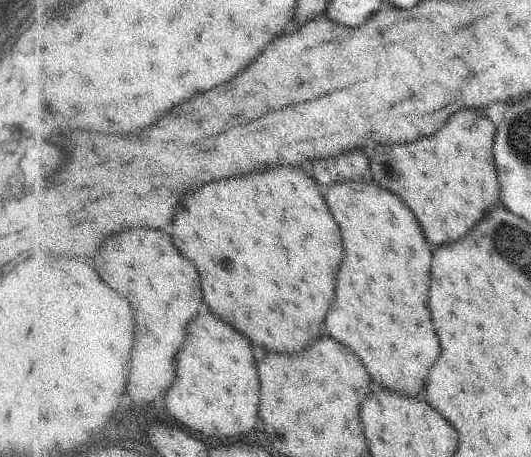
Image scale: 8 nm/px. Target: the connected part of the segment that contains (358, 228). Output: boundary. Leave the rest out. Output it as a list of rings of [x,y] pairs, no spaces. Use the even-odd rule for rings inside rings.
[[[341,181],[341,185],[333,183],[329,187],[327,201],[333,209],[333,217],[339,221],[343,245],[347,249],[346,256],[349,256],[341,269],[339,295],[333,305],[333,313],[329,313],[327,333],[357,349],[363,361],[369,365],[375,381],[387,389],[391,387],[419,395],[425,389],[427,377],[437,365],[443,351],[429,305],[433,281],[433,249],[425,235],[425,229],[413,209],[401,201],[399,195],[383,189],[375,181]]]

